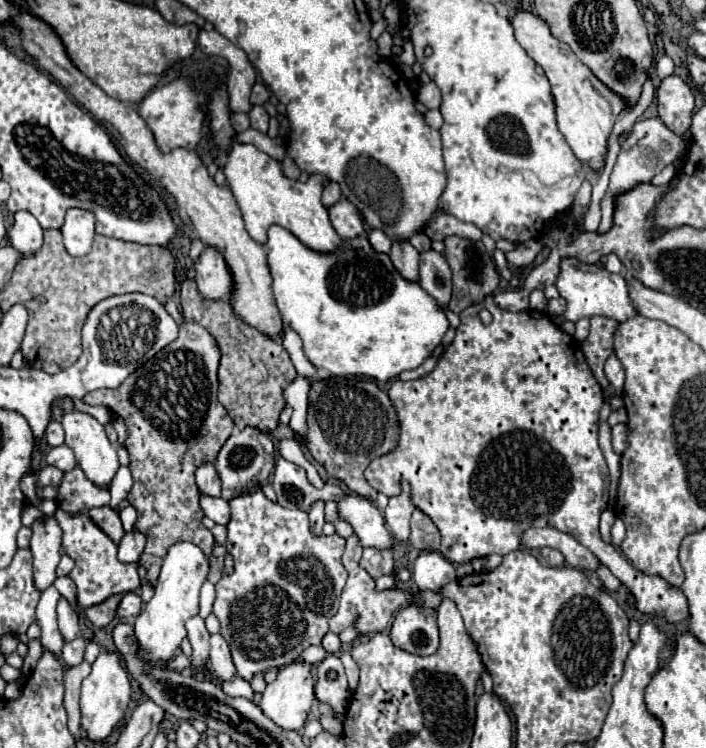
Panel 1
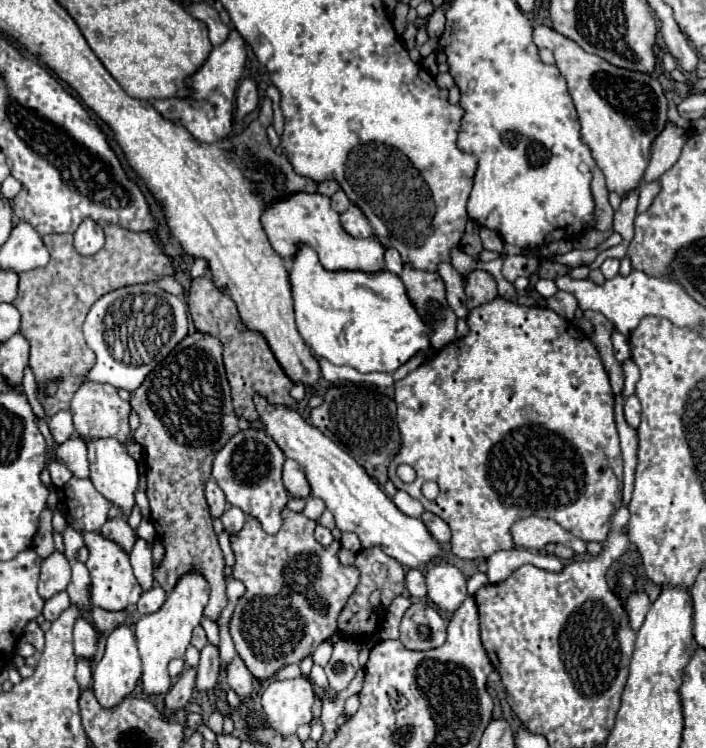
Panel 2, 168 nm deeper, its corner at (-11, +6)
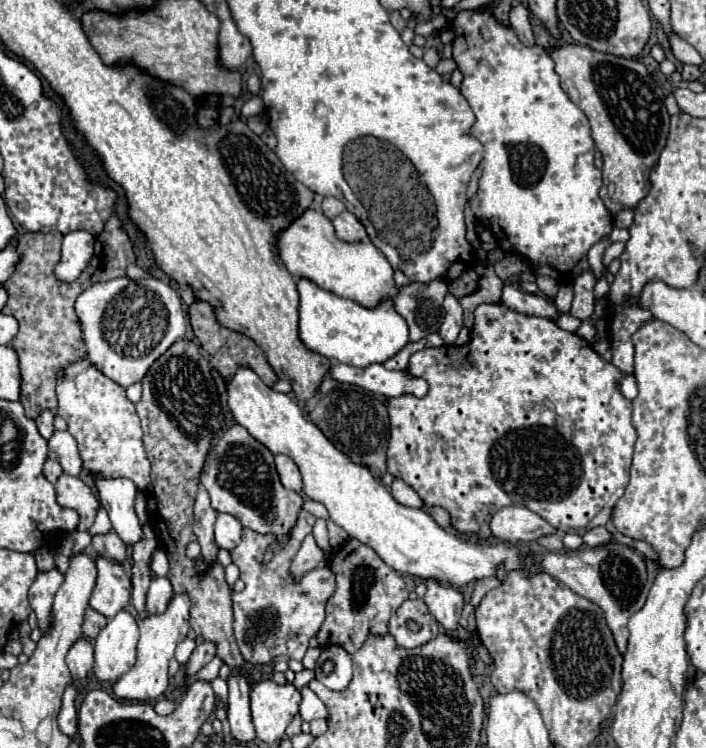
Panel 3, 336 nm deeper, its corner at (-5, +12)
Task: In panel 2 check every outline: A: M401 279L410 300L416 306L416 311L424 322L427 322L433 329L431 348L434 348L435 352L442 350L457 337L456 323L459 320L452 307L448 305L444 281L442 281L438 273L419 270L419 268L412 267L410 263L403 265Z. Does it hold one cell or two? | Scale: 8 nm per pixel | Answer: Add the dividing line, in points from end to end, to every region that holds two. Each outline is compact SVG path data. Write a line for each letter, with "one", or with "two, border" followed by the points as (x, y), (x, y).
A: one

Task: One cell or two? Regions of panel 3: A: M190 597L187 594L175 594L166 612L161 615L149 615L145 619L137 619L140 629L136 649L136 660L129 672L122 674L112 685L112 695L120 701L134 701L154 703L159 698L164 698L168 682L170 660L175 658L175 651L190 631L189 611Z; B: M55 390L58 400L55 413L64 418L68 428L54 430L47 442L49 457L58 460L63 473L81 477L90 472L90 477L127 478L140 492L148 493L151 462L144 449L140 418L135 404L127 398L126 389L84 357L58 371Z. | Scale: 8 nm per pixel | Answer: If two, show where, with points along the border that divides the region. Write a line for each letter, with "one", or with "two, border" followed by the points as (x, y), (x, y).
A: one
B: two, border (66, 431), (75, 439), (84, 473)

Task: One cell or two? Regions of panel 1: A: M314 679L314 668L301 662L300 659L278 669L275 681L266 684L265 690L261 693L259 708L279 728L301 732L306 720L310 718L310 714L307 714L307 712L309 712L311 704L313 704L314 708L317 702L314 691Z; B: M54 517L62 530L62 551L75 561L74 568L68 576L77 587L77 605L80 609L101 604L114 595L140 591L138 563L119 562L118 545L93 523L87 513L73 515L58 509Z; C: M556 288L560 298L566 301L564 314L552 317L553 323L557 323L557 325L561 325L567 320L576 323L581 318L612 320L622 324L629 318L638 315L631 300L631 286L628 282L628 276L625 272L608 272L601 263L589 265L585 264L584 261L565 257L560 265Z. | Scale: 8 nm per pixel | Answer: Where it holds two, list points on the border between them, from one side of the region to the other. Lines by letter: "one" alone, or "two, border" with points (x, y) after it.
A: one
B: one
C: one

